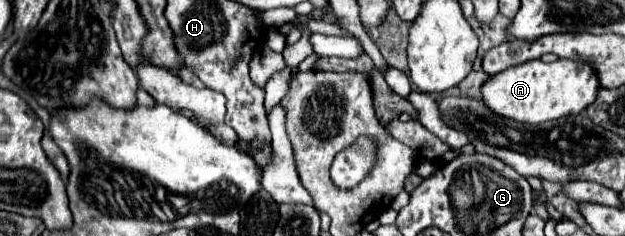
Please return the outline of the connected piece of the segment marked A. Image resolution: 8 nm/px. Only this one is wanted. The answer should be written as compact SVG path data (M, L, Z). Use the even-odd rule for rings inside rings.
M562 58L546 64L542 60L532 60L492 76L482 86L482 100L490 110L496 110L496 114L504 118L526 124L542 124L548 120L584 112L596 100L598 88L600 80L588 62Z

